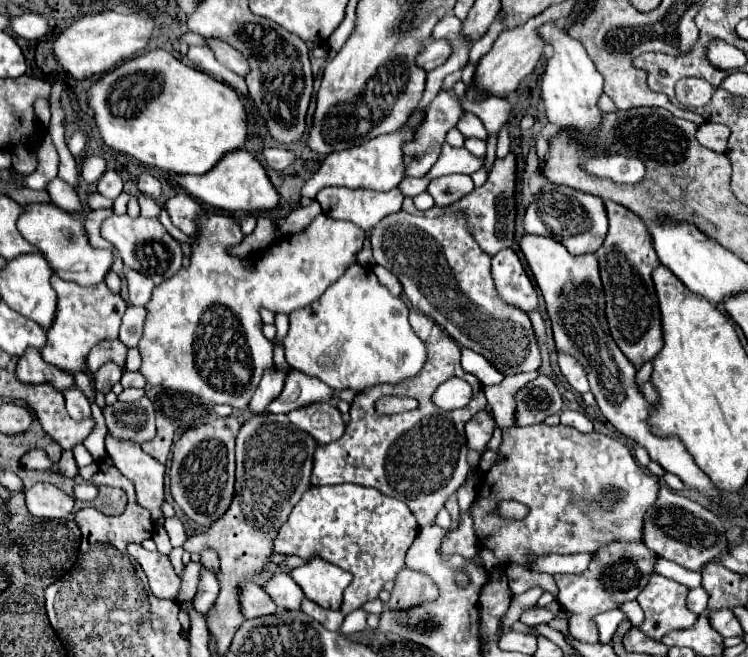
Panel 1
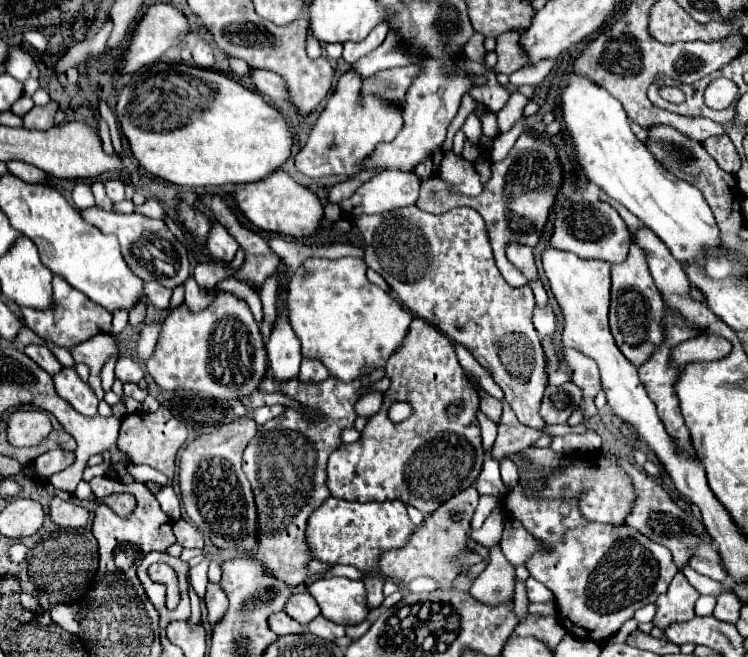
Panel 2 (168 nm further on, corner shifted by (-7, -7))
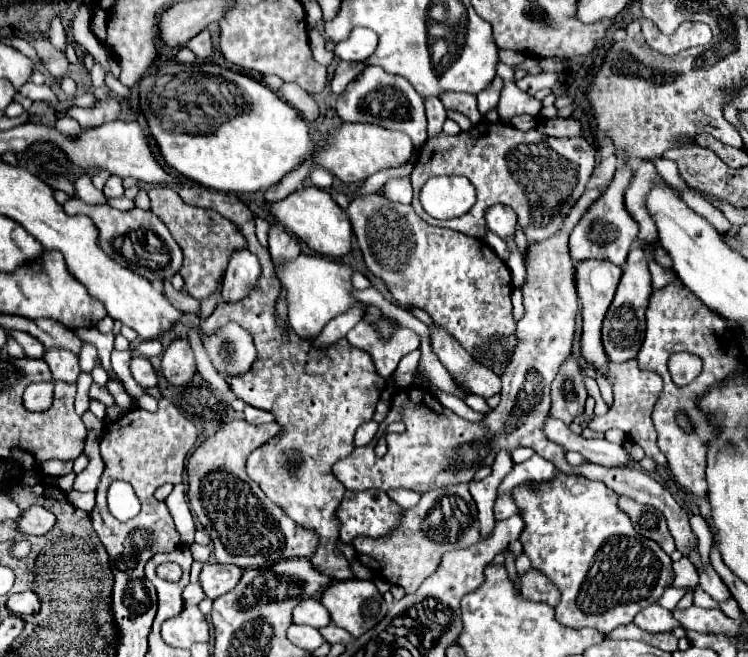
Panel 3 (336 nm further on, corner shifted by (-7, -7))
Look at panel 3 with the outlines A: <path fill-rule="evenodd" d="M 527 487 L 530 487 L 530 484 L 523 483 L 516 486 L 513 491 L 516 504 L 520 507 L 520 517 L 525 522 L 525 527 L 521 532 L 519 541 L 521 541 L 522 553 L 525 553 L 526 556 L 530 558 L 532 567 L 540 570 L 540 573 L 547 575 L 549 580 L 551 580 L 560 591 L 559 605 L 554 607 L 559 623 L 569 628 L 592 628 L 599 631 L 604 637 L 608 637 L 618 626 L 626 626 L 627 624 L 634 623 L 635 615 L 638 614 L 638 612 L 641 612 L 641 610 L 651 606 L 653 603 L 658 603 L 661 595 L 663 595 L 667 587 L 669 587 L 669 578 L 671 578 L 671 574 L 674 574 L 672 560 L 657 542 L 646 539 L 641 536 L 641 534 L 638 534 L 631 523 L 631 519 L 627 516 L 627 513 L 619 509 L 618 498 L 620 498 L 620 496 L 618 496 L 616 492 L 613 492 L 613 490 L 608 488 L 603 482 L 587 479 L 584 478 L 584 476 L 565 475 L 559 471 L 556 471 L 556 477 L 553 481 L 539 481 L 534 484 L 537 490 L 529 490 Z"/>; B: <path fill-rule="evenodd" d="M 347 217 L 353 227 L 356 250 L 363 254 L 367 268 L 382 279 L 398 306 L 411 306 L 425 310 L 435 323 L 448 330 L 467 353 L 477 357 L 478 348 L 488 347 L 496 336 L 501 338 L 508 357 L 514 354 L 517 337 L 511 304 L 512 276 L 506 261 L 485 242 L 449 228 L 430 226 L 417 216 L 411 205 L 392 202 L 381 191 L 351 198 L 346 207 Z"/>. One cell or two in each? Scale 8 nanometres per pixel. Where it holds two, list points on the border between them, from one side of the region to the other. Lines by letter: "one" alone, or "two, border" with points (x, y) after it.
A: one
B: one

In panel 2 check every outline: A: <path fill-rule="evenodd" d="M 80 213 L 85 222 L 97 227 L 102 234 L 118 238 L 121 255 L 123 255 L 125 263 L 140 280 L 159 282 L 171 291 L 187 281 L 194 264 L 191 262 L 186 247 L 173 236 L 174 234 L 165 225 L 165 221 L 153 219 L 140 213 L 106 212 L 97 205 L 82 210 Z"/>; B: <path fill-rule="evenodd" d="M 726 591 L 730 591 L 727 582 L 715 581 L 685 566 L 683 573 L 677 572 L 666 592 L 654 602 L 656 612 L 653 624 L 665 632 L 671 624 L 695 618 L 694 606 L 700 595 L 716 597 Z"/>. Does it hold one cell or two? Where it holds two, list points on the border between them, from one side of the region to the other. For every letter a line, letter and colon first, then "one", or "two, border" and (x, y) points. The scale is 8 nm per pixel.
A: one
B: two, border (683, 572), (684, 577), (700, 594)

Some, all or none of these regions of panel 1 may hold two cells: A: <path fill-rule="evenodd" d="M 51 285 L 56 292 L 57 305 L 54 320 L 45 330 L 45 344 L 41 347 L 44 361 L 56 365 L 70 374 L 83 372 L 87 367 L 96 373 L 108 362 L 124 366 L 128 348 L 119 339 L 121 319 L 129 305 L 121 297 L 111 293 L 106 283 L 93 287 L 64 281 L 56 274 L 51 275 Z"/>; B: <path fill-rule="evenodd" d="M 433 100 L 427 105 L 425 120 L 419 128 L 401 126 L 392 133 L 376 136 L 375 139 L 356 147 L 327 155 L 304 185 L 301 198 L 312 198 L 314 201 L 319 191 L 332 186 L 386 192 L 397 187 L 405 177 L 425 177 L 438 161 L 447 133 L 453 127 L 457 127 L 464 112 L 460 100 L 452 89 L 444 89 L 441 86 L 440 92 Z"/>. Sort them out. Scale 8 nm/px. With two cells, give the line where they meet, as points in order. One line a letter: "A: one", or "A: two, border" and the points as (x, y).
A: two, border (118, 338), (103, 338), (99, 340), (84, 356), (84, 364), (86, 366)
B: two, border (419, 128), (415, 133), (415, 138), (407, 142), (402, 148), (405, 176)

